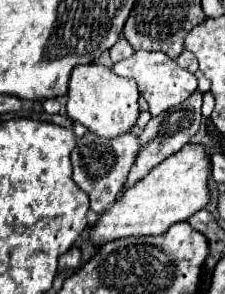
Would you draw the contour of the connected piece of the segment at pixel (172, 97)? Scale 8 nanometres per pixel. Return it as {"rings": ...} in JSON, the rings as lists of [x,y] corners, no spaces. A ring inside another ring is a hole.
{"rings":[[[146,50],[134,52],[132,58],[116,62],[114,64],[114,72],[118,76],[128,76],[128,78],[136,80],[138,92],[140,94],[148,94],[148,106],[150,106],[150,114],[152,116],[158,116],[164,110],[172,108],[174,104],[184,102],[198,86],[196,76],[192,72],[180,68],[176,64],[176,60],[172,60],[172,58],[168,58],[166,54],[160,54],[160,52],[146,52]]]}

